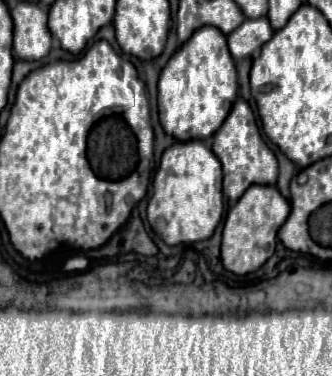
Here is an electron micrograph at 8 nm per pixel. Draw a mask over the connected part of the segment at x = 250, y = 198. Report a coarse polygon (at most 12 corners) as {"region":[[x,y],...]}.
{"region":[[251,186],[225,218],[223,268],[239,276],[275,252],[289,202]]}

